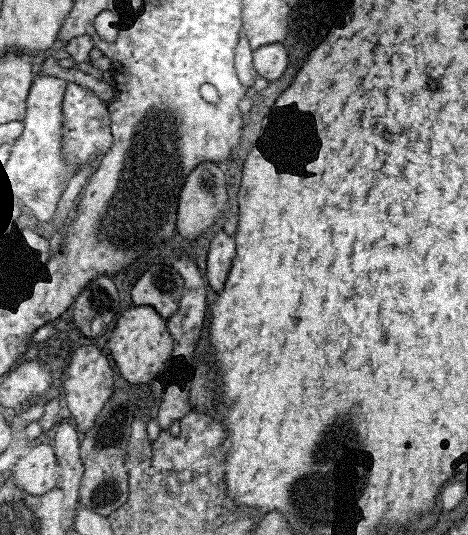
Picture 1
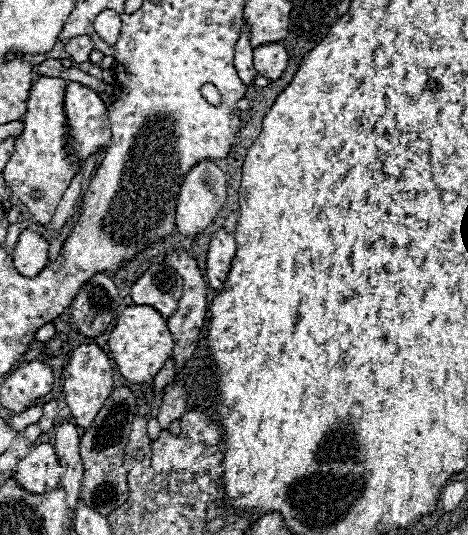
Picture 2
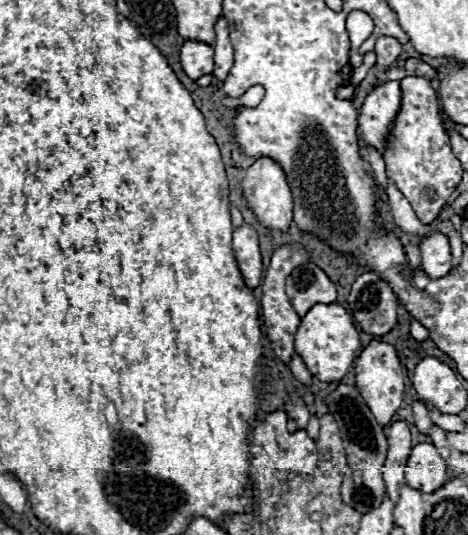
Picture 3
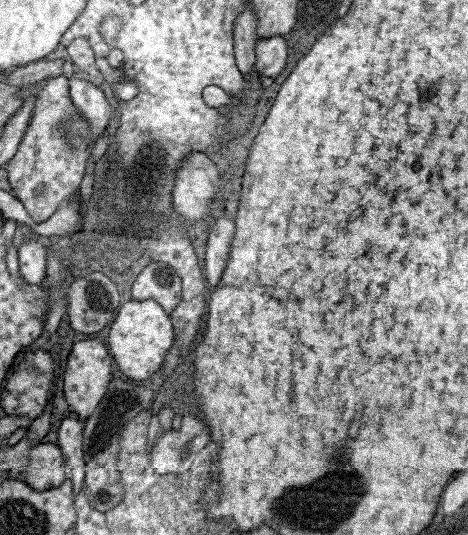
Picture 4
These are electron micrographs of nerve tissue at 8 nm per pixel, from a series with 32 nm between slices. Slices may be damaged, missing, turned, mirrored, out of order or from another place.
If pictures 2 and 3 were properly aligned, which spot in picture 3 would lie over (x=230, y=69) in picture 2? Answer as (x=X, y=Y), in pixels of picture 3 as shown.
(x=237, y=69)

